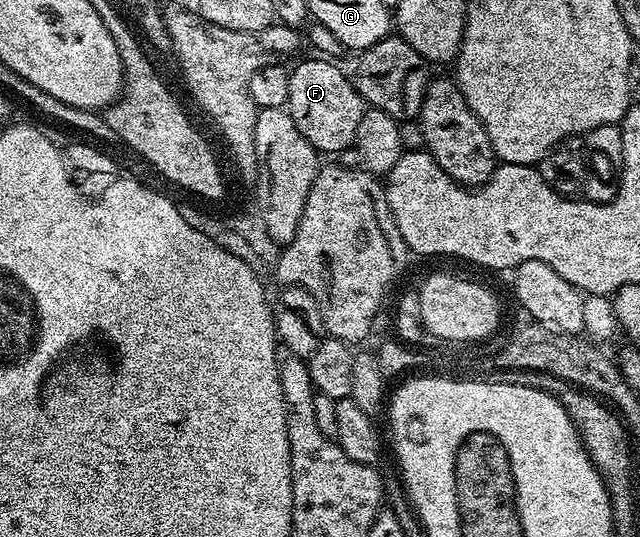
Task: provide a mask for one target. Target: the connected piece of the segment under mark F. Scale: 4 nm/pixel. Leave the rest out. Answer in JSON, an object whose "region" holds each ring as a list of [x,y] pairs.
{"region":[[[304,60],[290,71],[290,94],[286,105],[294,118],[294,126],[302,130],[302,138],[314,146],[317,153],[334,154],[355,145],[358,122],[366,111],[364,99],[356,91],[355,83],[332,60]]]}

